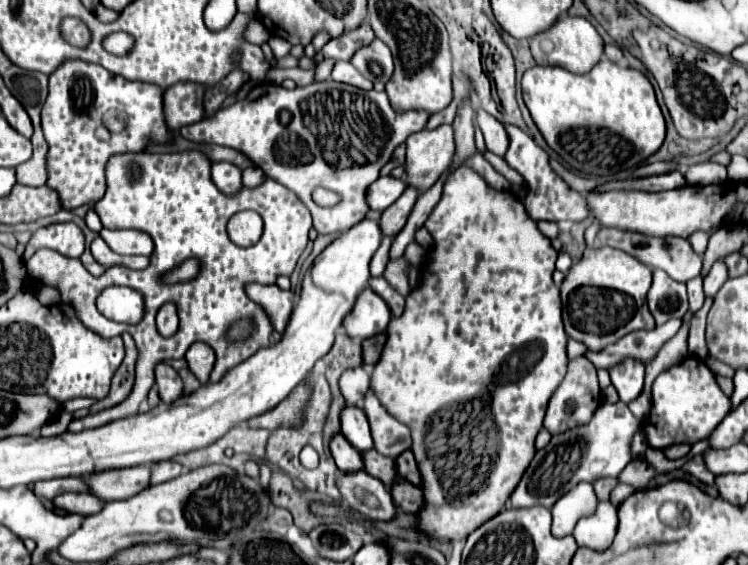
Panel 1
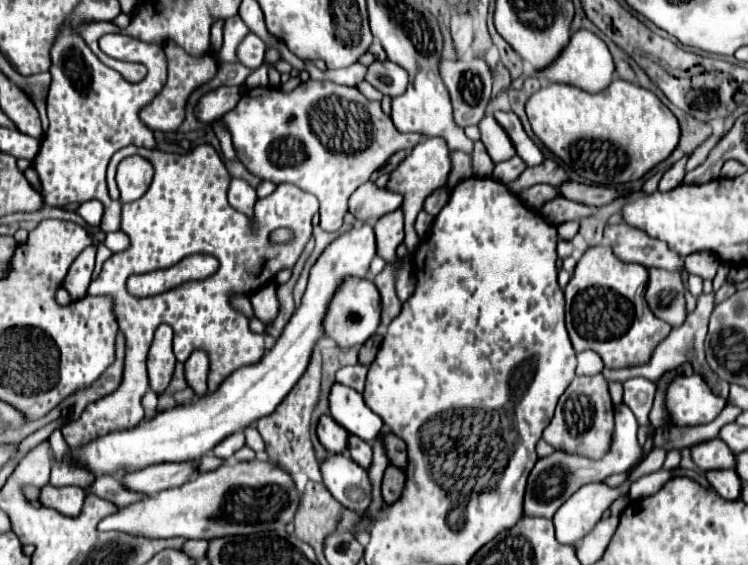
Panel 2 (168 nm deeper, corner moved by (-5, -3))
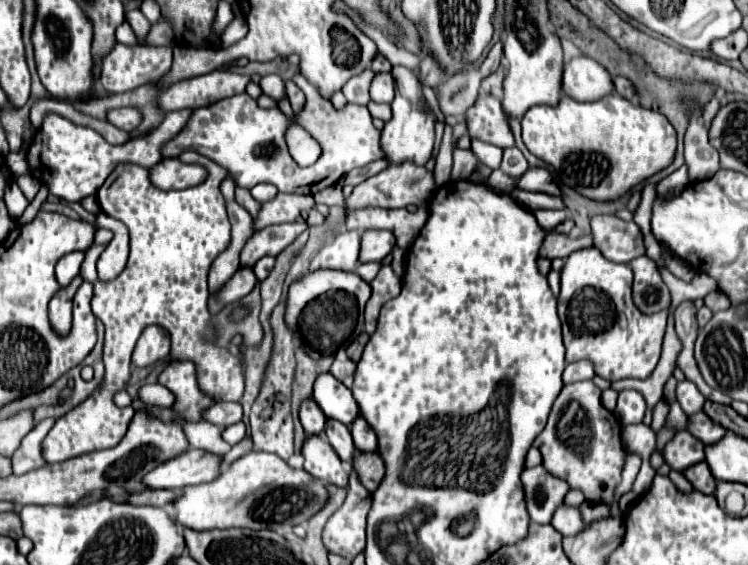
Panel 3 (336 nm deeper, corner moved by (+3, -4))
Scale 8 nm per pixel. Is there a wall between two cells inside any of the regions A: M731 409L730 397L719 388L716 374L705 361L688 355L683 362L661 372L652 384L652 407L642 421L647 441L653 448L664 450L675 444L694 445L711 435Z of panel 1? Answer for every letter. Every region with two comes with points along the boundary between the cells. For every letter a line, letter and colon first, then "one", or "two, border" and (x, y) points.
A: one

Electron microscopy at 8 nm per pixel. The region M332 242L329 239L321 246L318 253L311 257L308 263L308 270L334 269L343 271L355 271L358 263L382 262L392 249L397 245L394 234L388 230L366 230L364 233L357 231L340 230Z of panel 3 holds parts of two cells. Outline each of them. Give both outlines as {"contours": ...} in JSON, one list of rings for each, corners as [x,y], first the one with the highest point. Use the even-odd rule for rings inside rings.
{"contours":[[[[340,230],[332,242],[329,239],[321,246],[318,253],[311,257],[308,270],[334,269],[355,271],[359,263],[361,233]]],[[[366,230],[361,233],[359,263],[382,262],[397,245],[394,234],[388,230]]]]}

